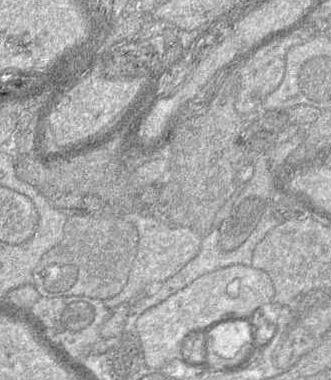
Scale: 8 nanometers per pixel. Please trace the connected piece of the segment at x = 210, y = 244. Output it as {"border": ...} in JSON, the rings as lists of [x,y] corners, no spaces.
{"border":[[[246,162],[238,172],[238,185],[236,190],[234,191],[232,196],[226,201],[226,203],[222,206],[222,208],[217,212],[214,218],[211,232],[206,237],[202,237],[199,253],[192,260],[190,260],[177,274],[167,279],[153,295],[147,296],[141,300],[134,300],[130,303],[130,310],[128,312],[126,324],[124,326],[122,334],[136,334],[136,321],[143,312],[145,312],[147,309],[151,307],[160,304],[171,295],[188,286],[190,283],[192,283],[200,276],[236,264],[251,266],[252,254],[256,245],[265,237],[265,235],[271,229],[273,229],[281,223],[275,218],[273,214],[273,202],[270,206],[266,207],[255,229],[238,248],[232,251],[224,251],[220,248],[220,225],[229,215],[234,202],[241,193],[242,186],[251,178],[251,175],[252,164]]]}

